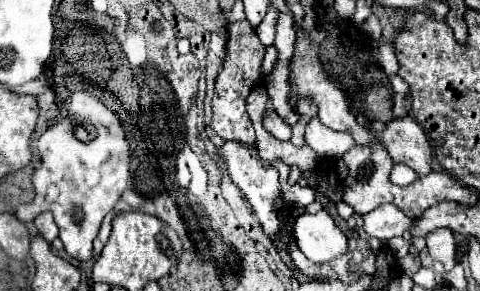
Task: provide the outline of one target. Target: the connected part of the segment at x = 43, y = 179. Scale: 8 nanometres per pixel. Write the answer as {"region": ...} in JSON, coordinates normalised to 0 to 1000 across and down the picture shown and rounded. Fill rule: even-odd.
{"region":[[[158,320],[163,375],[146,375],[138,416],[104,430],[79,478],[88,567],[71,588],[67,629],[75,684],[63,704],[42,704],[33,746],[63,766],[79,732],[104,725],[125,780],[125,821],[146,883],[163,897],[192,890],[192,828],[204,808],[213,753],[238,718],[271,615],[271,519],[242,395],[179,320]],[[183,436],[200,457],[192,485],[158,478],[158,443]]]}

